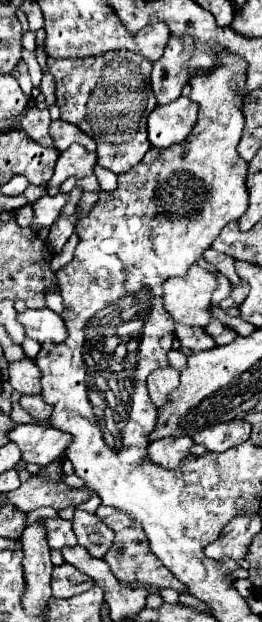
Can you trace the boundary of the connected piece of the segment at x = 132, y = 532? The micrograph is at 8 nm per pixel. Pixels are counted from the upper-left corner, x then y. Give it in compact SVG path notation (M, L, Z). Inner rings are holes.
M99 505L97 513L95 513L107 527L111 527L115 531L115 543L111 547L111 551L107 551L107 555L103 557L109 565L111 565L111 573L119 579L119 583L129 585L129 583L137 583L137 585L153 585L157 589L163 587L173 587L179 593L185 593L185 585L181 585L175 575L155 557L155 553L151 553L149 545L147 545L147 537L141 529L141 525L137 525L137 521L133 521L129 515L125 515L119 509L113 507L105 507Z

